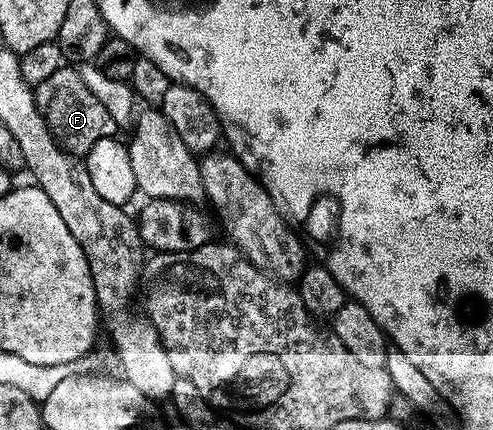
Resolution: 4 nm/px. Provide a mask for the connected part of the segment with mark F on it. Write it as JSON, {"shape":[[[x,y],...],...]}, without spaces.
{"shape":[[[65,66],[57,70],[57,74],[45,78],[45,82],[34,85],[33,91],[35,105],[45,118],[49,130],[55,135],[55,141],[71,156],[86,157],[87,152],[93,150],[93,146],[101,138],[116,135],[117,127],[113,118],[74,67]]]}

